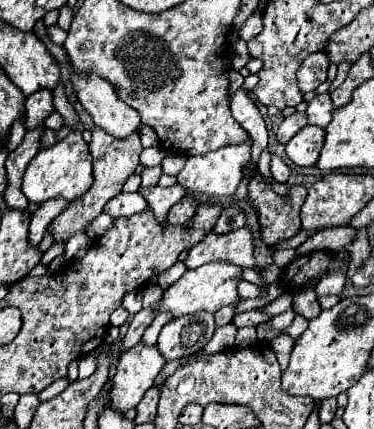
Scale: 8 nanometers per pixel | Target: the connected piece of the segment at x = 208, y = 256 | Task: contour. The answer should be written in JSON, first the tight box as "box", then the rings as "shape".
{"box":[184,226,258,270],"shape":[[[244,226],[240,230],[232,230],[222,236],[216,236],[216,234],[204,236],[196,246],[192,246],[188,250],[184,264],[186,264],[186,268],[194,270],[208,262],[226,260],[226,262],[232,262],[238,266],[252,266],[258,270],[252,252],[254,252],[252,232]]]}

